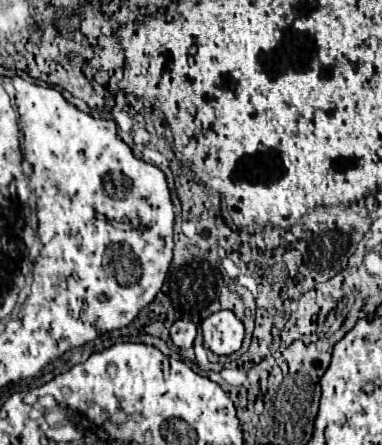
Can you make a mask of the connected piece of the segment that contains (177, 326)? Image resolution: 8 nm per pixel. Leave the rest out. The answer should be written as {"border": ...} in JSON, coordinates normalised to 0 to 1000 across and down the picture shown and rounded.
{"border":[[[463,719],[448,733],[448,764],[469,782],[500,782],[510,755],[516,755],[516,733],[500,719]]]}

